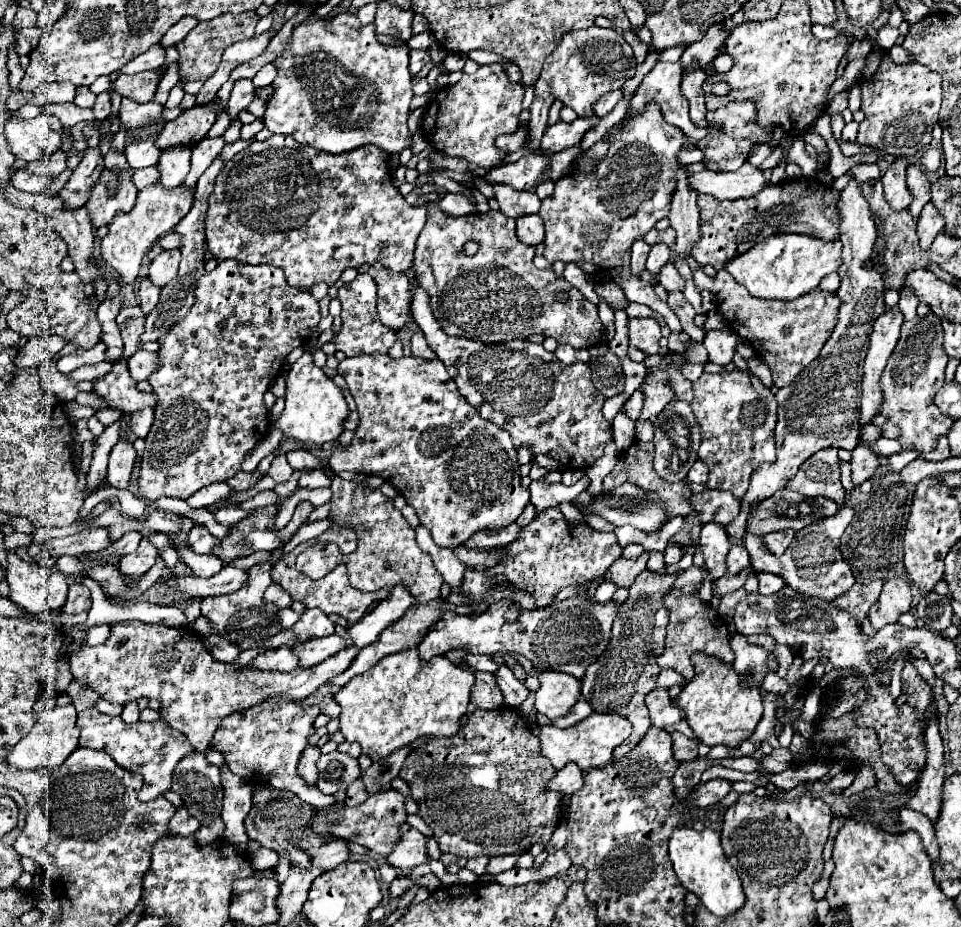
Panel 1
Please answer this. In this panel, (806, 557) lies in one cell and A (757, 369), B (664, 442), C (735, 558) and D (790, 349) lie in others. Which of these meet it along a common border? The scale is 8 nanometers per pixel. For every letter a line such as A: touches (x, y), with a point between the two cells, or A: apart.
A: apart
B: apart
C: touches (748, 553)
D: apart

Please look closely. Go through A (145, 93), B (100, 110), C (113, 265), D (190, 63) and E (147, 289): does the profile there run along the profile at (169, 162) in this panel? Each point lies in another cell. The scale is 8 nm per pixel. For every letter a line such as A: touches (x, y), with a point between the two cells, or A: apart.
A: apart
B: apart
C: touches (168, 188)
D: apart
E: apart

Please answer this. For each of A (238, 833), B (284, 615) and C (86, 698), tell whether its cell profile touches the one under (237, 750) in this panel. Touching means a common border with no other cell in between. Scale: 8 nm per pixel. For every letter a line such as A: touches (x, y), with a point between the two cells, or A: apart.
A: touches (237, 774)
B: apart
C: apart

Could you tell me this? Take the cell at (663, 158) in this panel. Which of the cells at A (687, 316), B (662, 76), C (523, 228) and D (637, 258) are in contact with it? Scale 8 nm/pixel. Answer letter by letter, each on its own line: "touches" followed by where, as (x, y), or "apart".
A: touches (675, 314)
B: touches (661, 115)
C: touches (543, 226)
D: touches (629, 258)

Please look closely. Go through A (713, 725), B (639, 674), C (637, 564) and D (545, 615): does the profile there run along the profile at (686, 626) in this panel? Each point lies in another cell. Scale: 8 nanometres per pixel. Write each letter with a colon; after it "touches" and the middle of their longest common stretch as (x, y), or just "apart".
A: touches (706, 654)
B: touches (667, 621)
C: apart
D: apart

